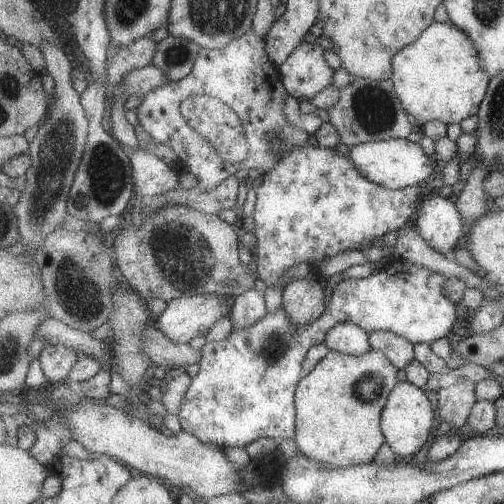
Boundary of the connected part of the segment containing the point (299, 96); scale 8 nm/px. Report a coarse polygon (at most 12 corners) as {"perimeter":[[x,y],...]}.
{"perimeter":[[308,39],[279,67],[288,93],[333,87],[330,54]]}

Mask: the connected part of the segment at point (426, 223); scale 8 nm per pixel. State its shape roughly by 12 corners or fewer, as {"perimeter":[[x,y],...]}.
{"perimeter":[[435,192],[418,207],[416,227],[452,257],[464,220],[456,202]]}

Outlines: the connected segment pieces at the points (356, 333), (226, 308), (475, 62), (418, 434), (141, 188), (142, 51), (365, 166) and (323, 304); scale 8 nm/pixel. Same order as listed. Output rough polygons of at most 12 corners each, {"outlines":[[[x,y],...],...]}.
{"outlines":[[[345,322],[329,330],[330,351],[359,356],[373,349],[371,336]],[[215,294],[167,302],[155,323],[173,342],[206,336],[233,305]],[[435,21],[393,58],[417,127],[479,114],[492,78],[473,38]],[[392,388],[381,428],[397,455],[429,442],[435,412],[427,392]],[[151,152],[131,156],[136,196],[151,198],[181,184]],[[150,36],[108,58],[109,91],[132,70],[153,65],[159,43]],[[418,143],[350,147],[367,180],[389,189],[422,184],[437,169]],[[317,275],[284,288],[283,308],[301,328],[328,307]]]}

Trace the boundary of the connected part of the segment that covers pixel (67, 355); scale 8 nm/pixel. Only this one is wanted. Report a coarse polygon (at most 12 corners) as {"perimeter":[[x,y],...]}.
{"perimeter":[[47,344],[40,364],[48,385],[67,382],[80,355]]}

